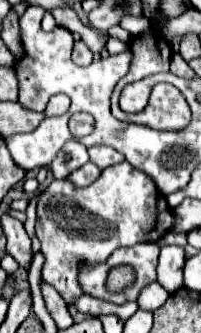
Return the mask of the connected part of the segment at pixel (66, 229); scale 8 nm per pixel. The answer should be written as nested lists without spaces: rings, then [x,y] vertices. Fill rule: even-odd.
[[[118,163],[102,171],[102,175],[86,189],[74,187],[70,181],[52,181],[46,191],[40,193],[38,201],[38,221],[36,221],[36,235],[42,243],[42,253],[46,255],[46,263],[42,269],[42,281],[50,283],[70,305],[74,299],[82,295],[78,287],[78,263],[80,261],[102,261],[106,259],[116,247],[130,247],[144,241],[158,241],[164,237],[174,225],[174,213],[166,203],[166,197],[156,189],[156,183],[150,175],[138,171],[130,163]]]

